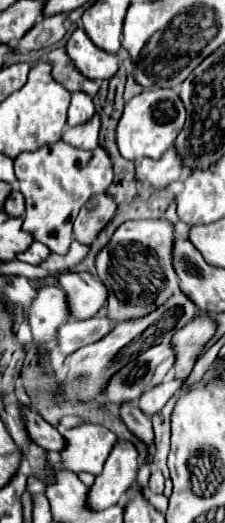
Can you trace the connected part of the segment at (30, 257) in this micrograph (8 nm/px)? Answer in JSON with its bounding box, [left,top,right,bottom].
[20,241,50,265]

